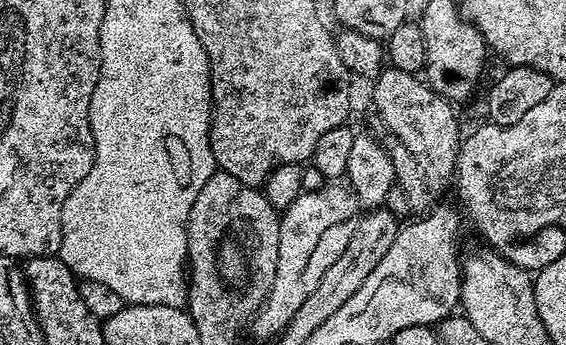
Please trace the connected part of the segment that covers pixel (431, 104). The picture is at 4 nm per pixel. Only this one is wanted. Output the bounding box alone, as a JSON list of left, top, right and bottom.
[373,68,464,184]

